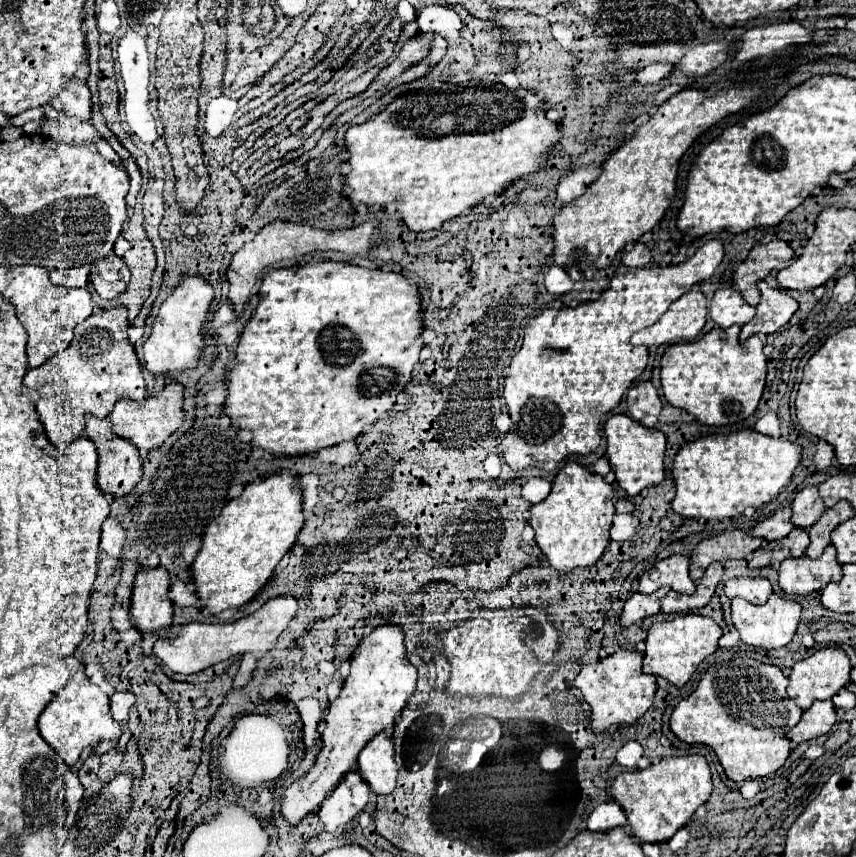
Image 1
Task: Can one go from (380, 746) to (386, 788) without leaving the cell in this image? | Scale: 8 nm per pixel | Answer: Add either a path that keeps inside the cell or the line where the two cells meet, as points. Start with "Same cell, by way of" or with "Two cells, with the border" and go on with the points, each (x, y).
Same cell, by way of (382, 783)

